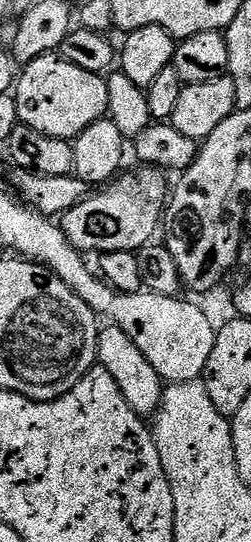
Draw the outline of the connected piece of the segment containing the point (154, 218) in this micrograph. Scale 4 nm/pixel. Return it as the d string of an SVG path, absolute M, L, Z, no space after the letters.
M137 168L139 169L133 170L132 173L124 172L62 214L63 234L74 249L84 255L135 253L154 238L151 236L158 229L160 232L161 222L165 217L165 206L169 200L168 174L158 168Z

